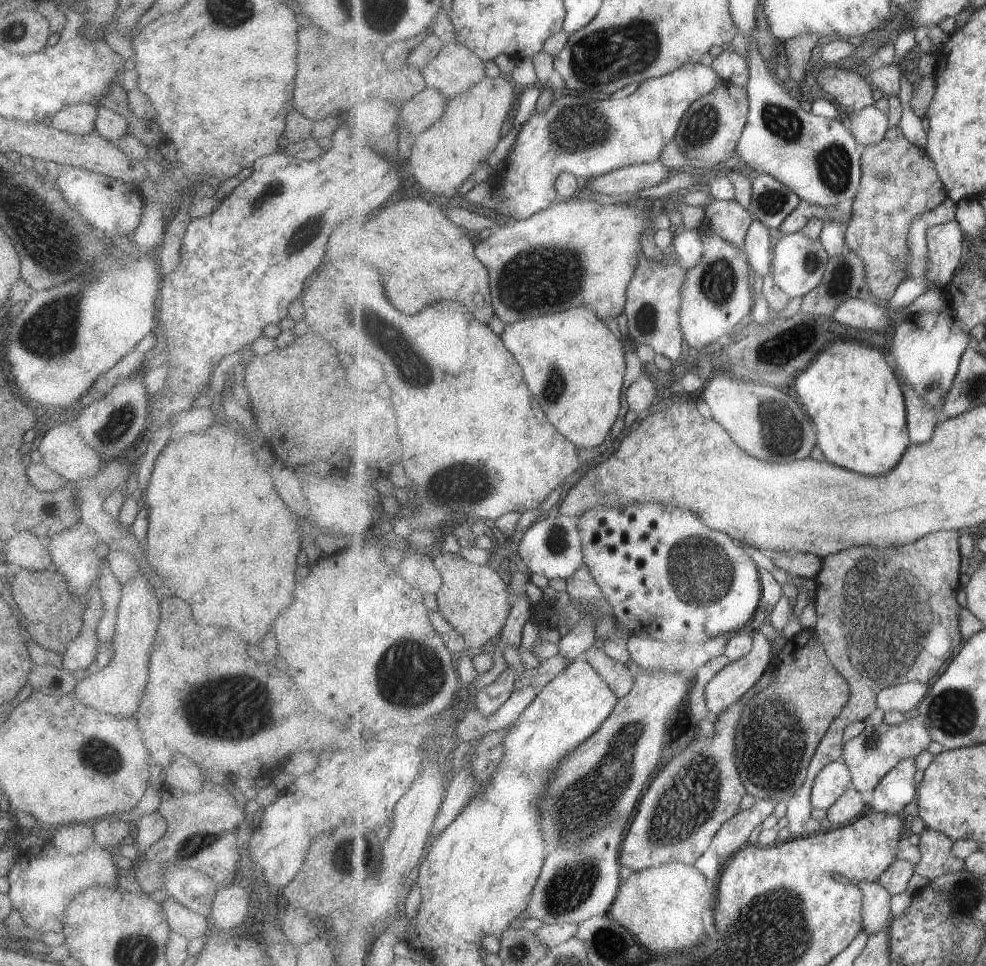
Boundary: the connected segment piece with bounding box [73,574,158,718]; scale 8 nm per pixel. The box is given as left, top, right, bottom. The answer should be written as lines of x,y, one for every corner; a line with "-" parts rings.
143,574
130,580
129,583
122,586
119,608
117,608
117,624
115,624
115,654
112,654
111,660
107,666
99,671
89,672
87,677
77,682
73,694
85,706
95,710
119,717
133,717
134,712
140,704
142,690
148,679
148,658
151,652
155,631
158,625
158,599
154,598
152,586
149,585

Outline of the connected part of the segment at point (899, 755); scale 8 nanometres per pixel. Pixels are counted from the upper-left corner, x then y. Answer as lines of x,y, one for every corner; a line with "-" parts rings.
919,718
908,719
898,725
881,722
874,727
867,726
844,744
843,757
852,770
852,786
861,792
874,791
898,762
917,758
919,754
927,751
933,741
925,723

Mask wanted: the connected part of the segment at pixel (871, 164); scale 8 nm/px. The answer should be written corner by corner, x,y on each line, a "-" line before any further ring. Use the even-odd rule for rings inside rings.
900,126
891,127
886,137
877,144
864,147
862,154
862,181
857,196
853,199
852,219
847,224
847,247
855,251
866,264
866,277
876,299
890,301
897,289
908,278
908,257
910,248
908,236
912,222
921,215
929,213
949,198
945,183
941,180
934,160
926,149
911,142

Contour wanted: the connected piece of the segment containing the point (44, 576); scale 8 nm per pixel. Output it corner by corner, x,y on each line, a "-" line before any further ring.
53,568
42,571
16,570
10,586
16,612
26,620
26,632
38,645
52,650
58,655
65,652
66,646
78,637
83,626
83,610
87,601
74,599
66,587
64,578

